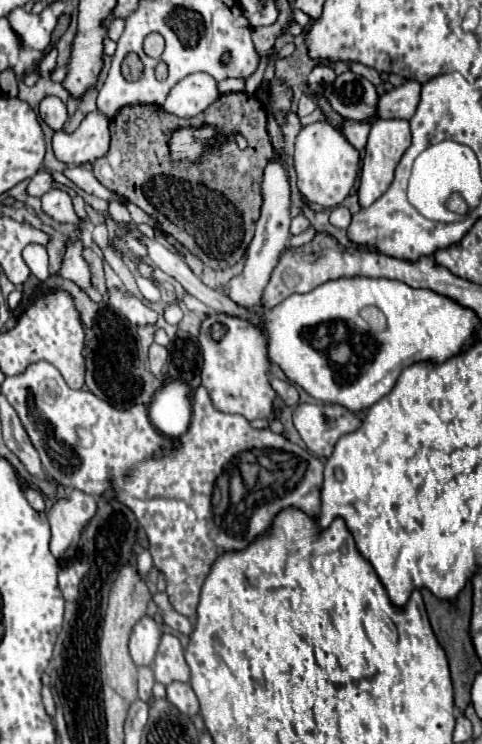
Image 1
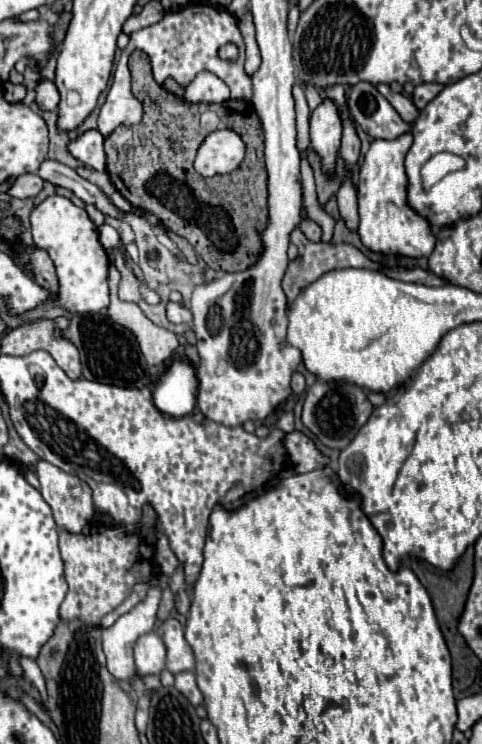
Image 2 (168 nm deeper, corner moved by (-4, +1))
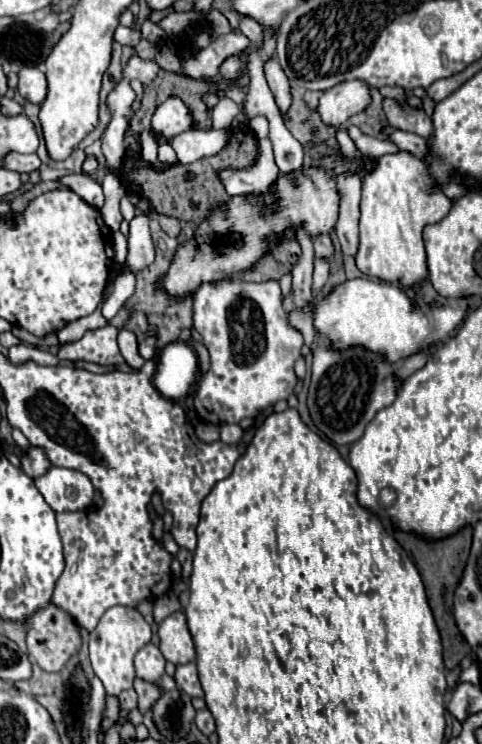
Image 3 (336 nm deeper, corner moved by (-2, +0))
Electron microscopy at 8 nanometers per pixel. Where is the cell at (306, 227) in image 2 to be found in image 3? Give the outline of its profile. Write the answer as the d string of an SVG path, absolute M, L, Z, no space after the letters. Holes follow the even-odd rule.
M321 235L319 239L313 241L313 247L315 247L315 255L325 259L327 263L331 263L333 255L335 255L335 247L333 247L333 241L329 235Z

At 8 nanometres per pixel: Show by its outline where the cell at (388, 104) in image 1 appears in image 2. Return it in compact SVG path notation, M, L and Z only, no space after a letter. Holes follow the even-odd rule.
M419 84L413 90L413 104L417 106L417 110L423 110L427 102L431 102L441 90L443 90L441 84Z

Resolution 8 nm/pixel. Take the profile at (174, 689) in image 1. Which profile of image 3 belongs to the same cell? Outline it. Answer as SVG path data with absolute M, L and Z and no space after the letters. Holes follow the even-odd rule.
M195 663L179 665L177 671L175 671L175 681L177 681L179 689L185 691L189 697L203 697L203 689L201 689L201 683L199 683Z

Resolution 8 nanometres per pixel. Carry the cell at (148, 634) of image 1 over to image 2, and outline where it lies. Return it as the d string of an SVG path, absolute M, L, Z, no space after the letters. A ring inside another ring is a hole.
M147 632L135 642L135 666L139 676L159 674L165 666L165 644L159 634Z

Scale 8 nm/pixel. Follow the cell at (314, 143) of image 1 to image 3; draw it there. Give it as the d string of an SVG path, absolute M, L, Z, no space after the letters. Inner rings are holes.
M353 79L327 89L319 99L317 109L325 125L339 127L351 115L361 113L369 105L371 105L371 87L361 79Z

